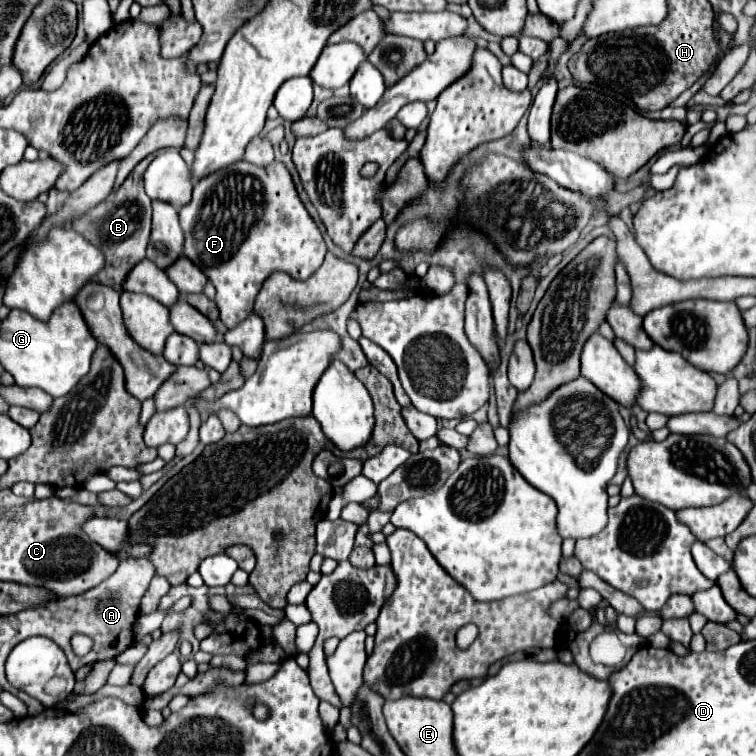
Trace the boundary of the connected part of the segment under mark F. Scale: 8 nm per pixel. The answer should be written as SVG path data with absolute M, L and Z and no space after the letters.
M238 161L236 165L200 179L192 191L192 201L180 209L180 225L186 237L184 255L198 265L216 287L216 305L220 309L220 319L228 329L248 317L262 283L274 271L284 271L296 279L308 279L322 265L326 255L324 237L302 205L292 175L282 161L272 161L272 165L264 167Z

